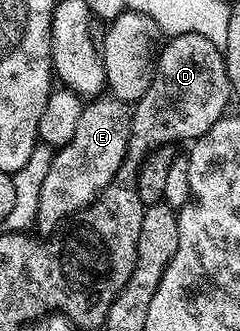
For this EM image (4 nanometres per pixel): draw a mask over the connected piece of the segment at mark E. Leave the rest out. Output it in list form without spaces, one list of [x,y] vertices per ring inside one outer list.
[[[96,98],[85,103],[74,138],[70,138],[70,142],[59,149],[49,162],[38,197],[35,223],[41,233],[55,233],[65,221],[91,204],[102,188],[116,180],[124,156],[128,153],[130,112],[124,102],[104,99]]]

